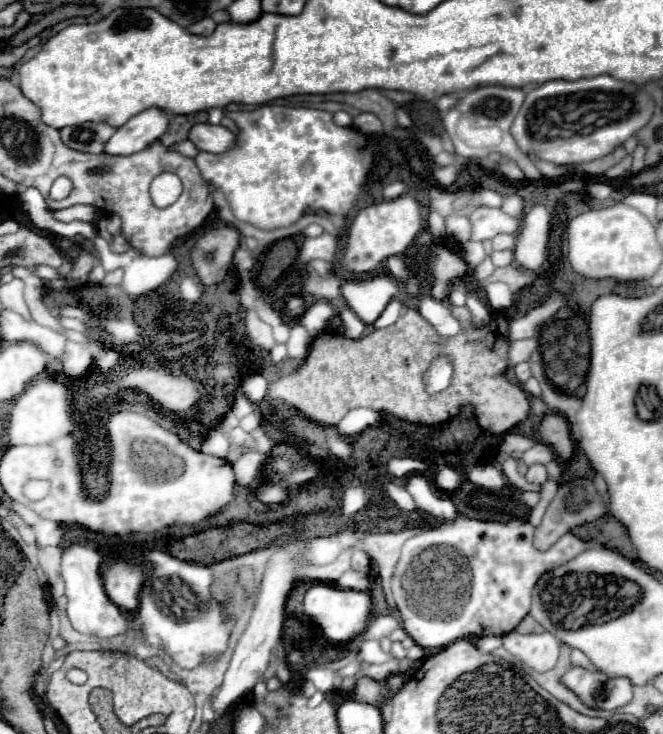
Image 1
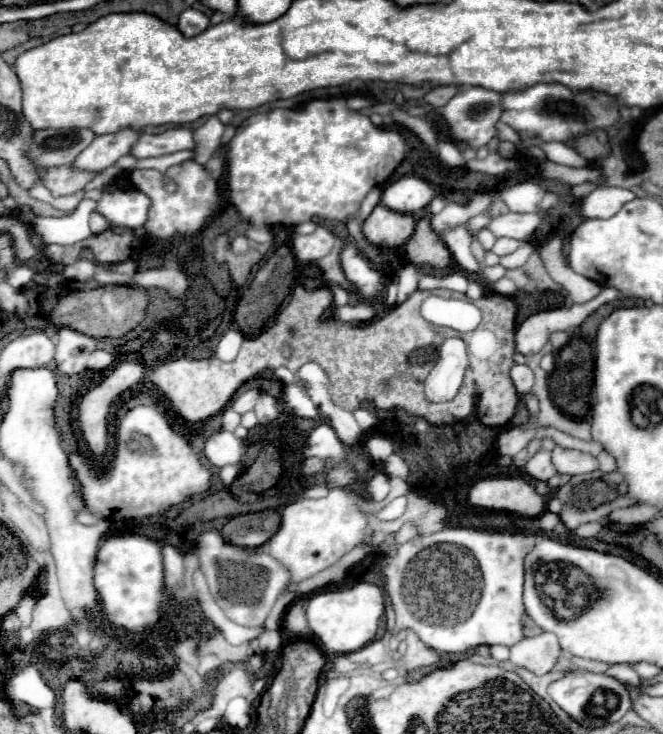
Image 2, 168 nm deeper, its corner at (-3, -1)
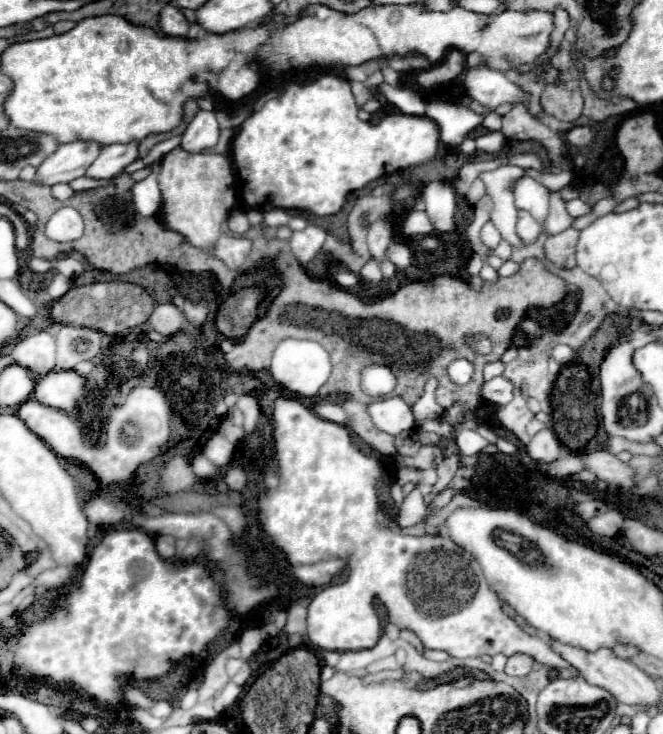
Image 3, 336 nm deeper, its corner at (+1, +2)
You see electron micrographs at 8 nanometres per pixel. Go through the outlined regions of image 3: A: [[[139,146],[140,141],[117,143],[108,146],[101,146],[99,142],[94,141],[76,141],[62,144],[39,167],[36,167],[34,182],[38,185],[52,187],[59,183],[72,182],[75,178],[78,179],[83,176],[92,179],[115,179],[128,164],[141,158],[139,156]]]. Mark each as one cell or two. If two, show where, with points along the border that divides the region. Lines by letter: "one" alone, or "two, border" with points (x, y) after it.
A: two, border (102, 146), (85, 171), (86, 175)

